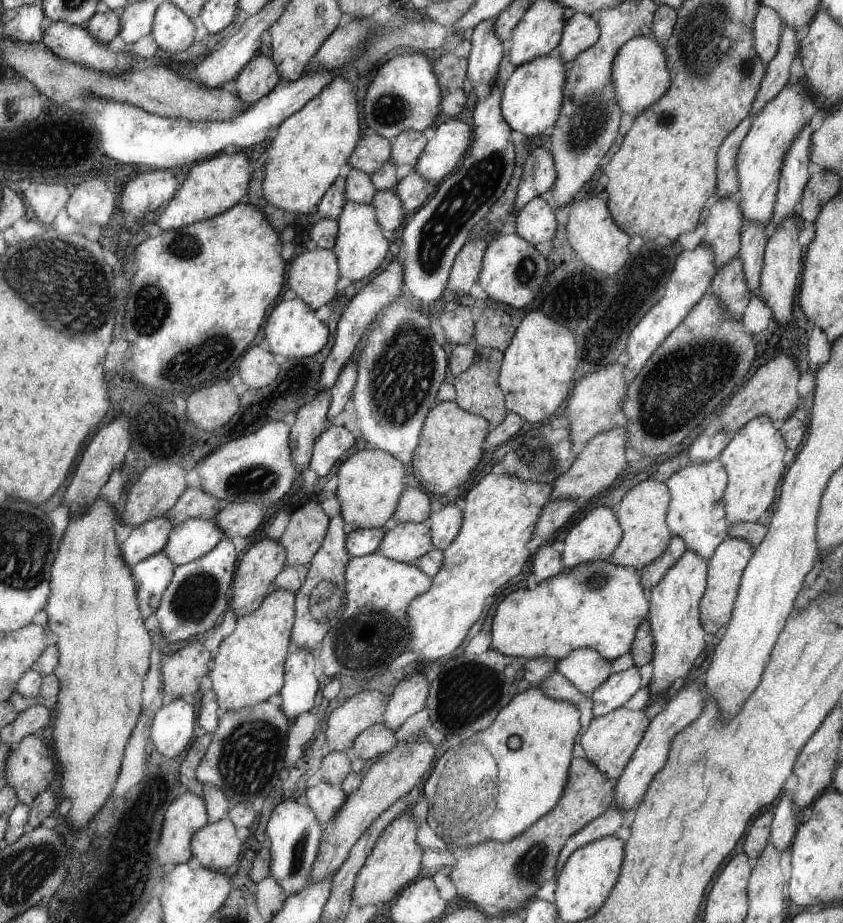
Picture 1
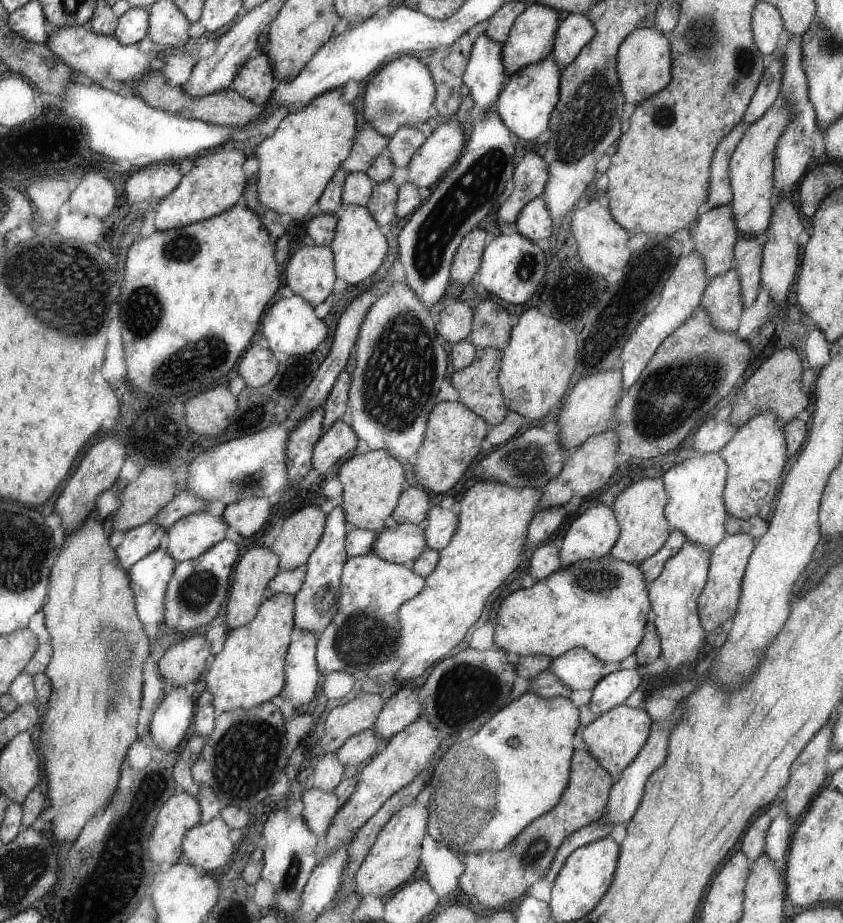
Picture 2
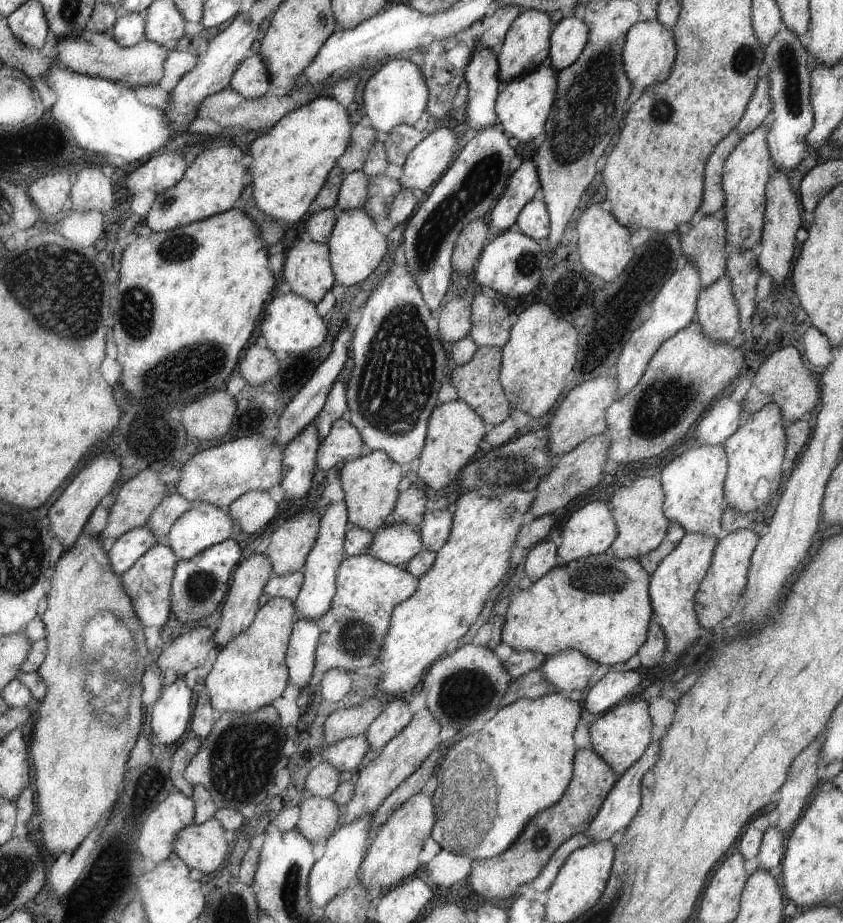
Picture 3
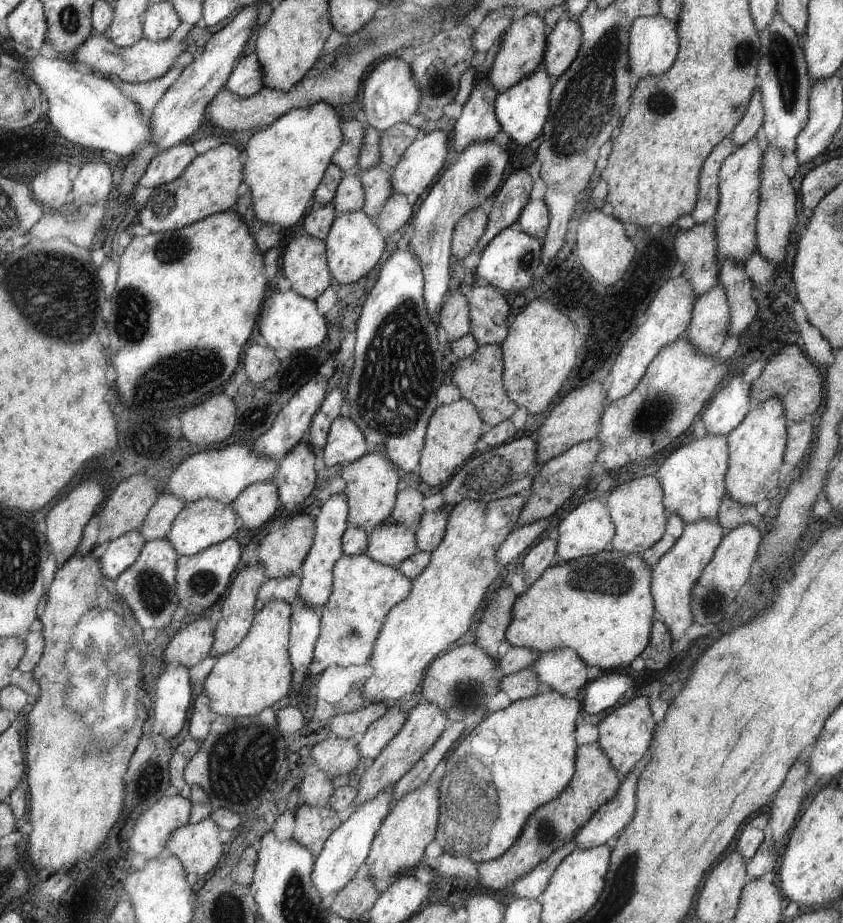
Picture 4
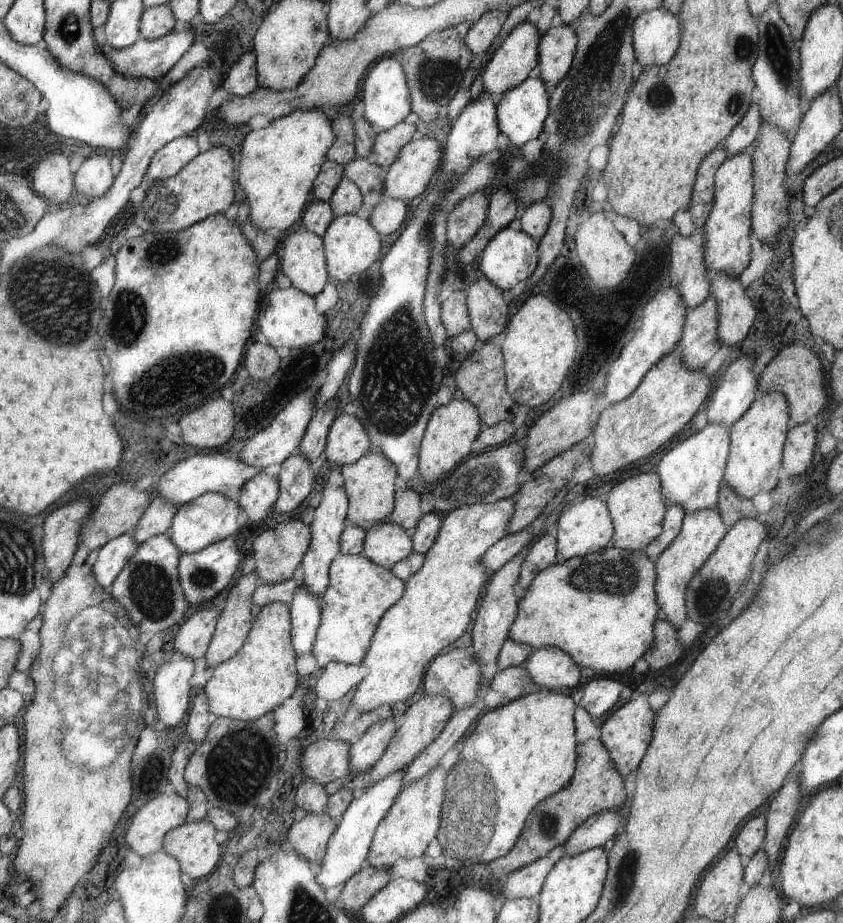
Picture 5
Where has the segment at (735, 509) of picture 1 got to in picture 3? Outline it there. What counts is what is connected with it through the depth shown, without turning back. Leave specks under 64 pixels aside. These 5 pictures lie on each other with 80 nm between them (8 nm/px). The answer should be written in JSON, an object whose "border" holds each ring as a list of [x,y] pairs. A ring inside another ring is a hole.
{"border":[[[774,403],[763,406],[758,412],[747,416],[739,429],[728,438],[723,444],[726,451],[729,467],[727,468],[727,478],[724,483],[724,500],[728,507],[736,509],[741,513],[755,513],[760,510],[764,504],[778,490],[780,478],[782,478],[782,464],[784,464],[784,448],[787,448],[786,422],[783,418],[779,406]]]}

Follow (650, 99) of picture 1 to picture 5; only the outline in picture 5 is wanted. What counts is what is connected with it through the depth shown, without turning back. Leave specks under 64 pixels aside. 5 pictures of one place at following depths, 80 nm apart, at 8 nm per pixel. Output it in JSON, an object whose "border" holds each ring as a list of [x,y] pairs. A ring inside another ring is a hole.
{"border":[[[661,6],[635,18],[633,46],[636,58],[645,67],[667,65],[678,52],[681,22],[668,8]]]}

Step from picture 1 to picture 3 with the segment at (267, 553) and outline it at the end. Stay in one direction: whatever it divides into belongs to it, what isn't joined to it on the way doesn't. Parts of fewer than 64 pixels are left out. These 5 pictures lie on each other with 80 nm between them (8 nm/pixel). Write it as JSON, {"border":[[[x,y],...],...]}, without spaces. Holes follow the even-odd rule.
{"border":[[[264,553],[248,555],[238,568],[236,568],[233,577],[231,589],[228,590],[227,597],[224,598],[222,606],[222,615],[220,616],[220,626],[215,630],[215,642],[218,646],[227,645],[235,640],[244,630],[250,628],[254,616],[258,616],[264,596],[266,594],[267,582],[275,575],[271,559],[265,557]]]}

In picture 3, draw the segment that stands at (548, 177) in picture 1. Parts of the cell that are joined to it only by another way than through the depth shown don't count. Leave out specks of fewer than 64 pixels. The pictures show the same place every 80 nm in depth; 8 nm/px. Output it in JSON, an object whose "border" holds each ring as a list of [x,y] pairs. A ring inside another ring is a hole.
{"border":[[[533,158],[524,160],[512,173],[508,188],[504,189],[503,196],[493,206],[490,216],[491,237],[504,231],[508,231],[510,226],[518,220],[522,212],[532,199],[534,194],[542,188],[539,179],[539,170]]]}

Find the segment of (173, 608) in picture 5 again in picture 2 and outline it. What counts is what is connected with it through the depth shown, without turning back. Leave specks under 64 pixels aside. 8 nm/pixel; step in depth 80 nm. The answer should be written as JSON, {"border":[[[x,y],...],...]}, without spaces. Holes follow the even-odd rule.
{"border":[[[158,548],[129,568],[136,610],[140,612],[140,618],[144,618],[142,622],[145,625],[162,623],[167,586],[172,578],[174,566],[175,559]]]}

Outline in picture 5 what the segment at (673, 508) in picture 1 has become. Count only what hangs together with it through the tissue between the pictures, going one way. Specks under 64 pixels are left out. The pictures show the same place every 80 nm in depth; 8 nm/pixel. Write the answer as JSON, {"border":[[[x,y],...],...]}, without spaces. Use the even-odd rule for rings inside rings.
{"border":[[[708,425],[696,434],[676,444],[654,467],[662,480],[663,494],[666,503],[681,506],[685,514],[716,509],[719,504],[719,494],[724,486],[724,473],[728,464],[730,450],[730,430],[724,425]]]}

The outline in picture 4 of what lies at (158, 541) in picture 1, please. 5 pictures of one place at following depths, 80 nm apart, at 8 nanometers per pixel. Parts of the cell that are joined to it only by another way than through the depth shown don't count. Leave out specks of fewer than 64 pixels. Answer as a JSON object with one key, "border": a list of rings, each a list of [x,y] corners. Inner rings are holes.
{"border":[[[138,529],[110,541],[108,549],[100,556],[103,574],[114,581],[135,564],[147,542]]]}

